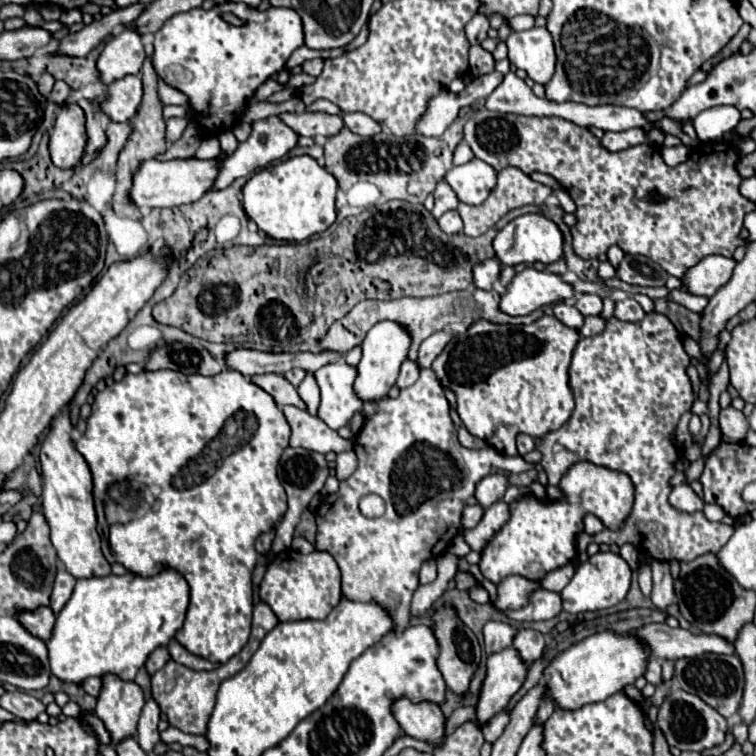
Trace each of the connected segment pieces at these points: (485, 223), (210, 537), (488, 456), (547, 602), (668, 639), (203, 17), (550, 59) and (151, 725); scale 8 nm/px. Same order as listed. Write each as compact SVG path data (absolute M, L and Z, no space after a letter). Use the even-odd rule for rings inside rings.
M507 166L507 168L503 168L501 172L499 172L499 182L497 182L497 188L491 192L491 196L483 202L483 204L479 204L479 206L467 206L467 204L459 204L459 208L457 208L457 212L461 214L461 218L463 218L463 234L467 234L467 236L481 236L481 234L485 234L489 228L493 228L495 226L495 222L499 220L499 218L503 218L507 212L511 212L511 210L515 210L515 208L521 208L521 206L525 206L525 204L543 204L545 202L545 198L551 194L553 190L549 188L549 186L543 186L543 184L539 184L539 182L535 182L535 180L531 180L531 176L527 176L527 174L523 174L519 168L513 168L513 166Z
M155 370L155 372L139 372L125 374L121 382L111 382L105 390L97 392L93 402L93 414L87 420L87 432L75 442L75 448L87 460L93 474L93 498L97 508L97 526L103 542L103 554L109 562L121 562L129 572L141 576L157 574L157 568L177 568L185 574L191 586L191 602L187 610L187 620L183 628L177 632L177 640L193 654L201 654L201 658L225 664L229 658L239 654L249 638L251 628L251 612L253 612L253 584L251 572L259 560L255 552L255 538L267 530L271 530L287 510L285 490L277 478L277 466L283 450L289 446L289 424L283 412L277 408L275 400L259 386L255 386L249 378L241 376L235 370L223 370L217 376L201 376L201 374L179 374L177 370ZM151 486L157 486L159 492L153 492Z
M423 368L419 380L403 388L397 398L383 396L375 402L363 404L365 424L355 438L355 454L359 460L357 470L339 484L337 494L327 494L315 512L317 520L317 540L315 548L319 552L329 552L341 570L341 592L349 600L375 600L385 610L391 612L395 622L395 632L401 632L409 620L411 596L419 586L419 568L425 560L437 558L449 548L453 538L461 534L461 512L465 500L475 492L477 482L491 474L497 466L505 472L527 472L535 468L523 456L505 456L493 448L469 450L457 440L457 428L449 416L449 402L441 384L431 368ZM367 494L377 494L385 500L385 514L379 518L367 518L359 510L359 500Z
M539 588L527 604L527 620L549 620L555 618L561 610L563 610L561 596L557 592Z
M647 624L633 630L641 640L649 644L651 656L665 660L693 658L699 654L735 654L735 646L717 634L691 634L683 628L669 628L667 624Z
M225 2L215 6L213 10L203 10L203 8L193 8L185 14L177 14L169 18L159 32L155 32L155 52L151 56L153 68L157 76L181 90L185 96L191 100L191 108L199 114L199 124L201 124L201 134L203 136L213 136L219 132L219 128L229 128L231 122L237 122L241 112L245 110L247 100L253 96L253 92L273 74L283 70L285 62L289 60L291 52L299 46L303 46L303 26L299 14L291 8L267 8L259 12L257 8L243 6L241 2ZM233 14L239 20L243 20L243 26L233 26L229 24L223 16Z
M545 28L513 32L507 38L509 60L525 70L533 82L547 84L555 72L555 48Z
M151 698L143 706L143 712L141 712L141 718L139 718L139 724L137 724L137 742L139 742L139 746L143 748L145 754L153 752L153 748L161 740L157 724L159 724L159 706Z

